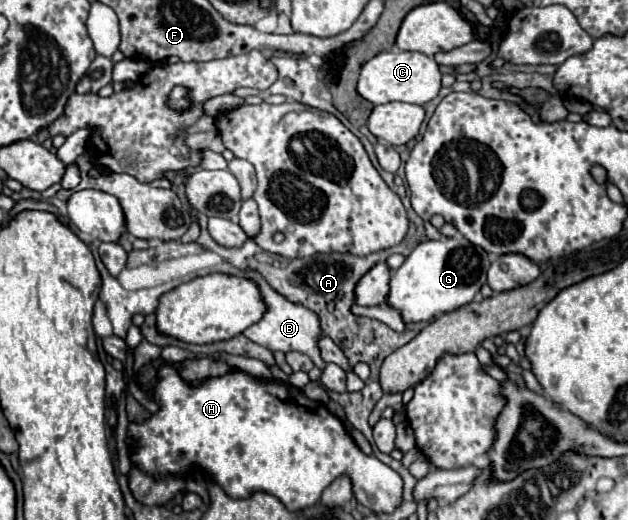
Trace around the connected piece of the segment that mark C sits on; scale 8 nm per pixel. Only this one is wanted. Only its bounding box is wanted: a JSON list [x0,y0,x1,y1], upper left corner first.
[357,50,441,104]

